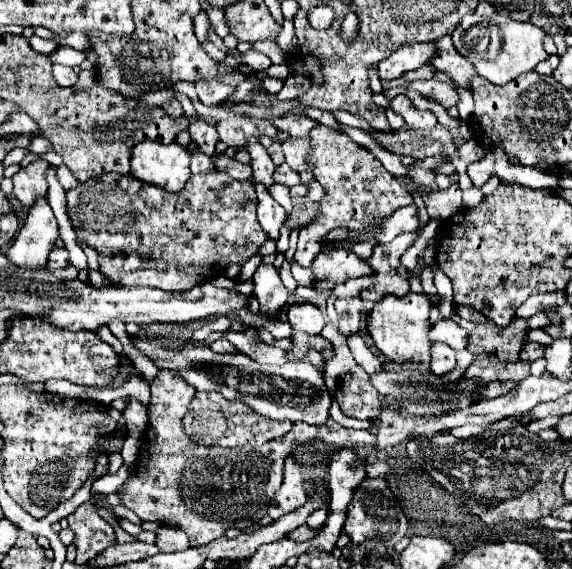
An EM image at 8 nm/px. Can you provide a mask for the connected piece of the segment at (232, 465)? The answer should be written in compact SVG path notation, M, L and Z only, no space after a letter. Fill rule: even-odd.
M159 371L157 373L157 377L153 379L153 385L151 385L149 423L153 423L153 439L163 439L165 449L155 449L155 453L149 451L149 457L143 455L141 461L137 461L133 475L125 481L125 489L117 491L121 503L127 509L131 509L133 513L137 513L143 521L153 521L159 525L183 529L191 541L191 547L207 545L209 541L223 537L225 531L231 527L237 527L243 531L255 527L261 521L261 517L267 515L269 501L283 483L283 461L289 453L299 451L307 441L331 441L333 445L339 445L339 443L335 443L337 429L329 431L327 425L325 427L313 427L307 423L293 423L293 429L287 435L277 437L273 441L267 441L261 447L225 449L219 445L207 447L201 443L193 443L183 429L183 417L187 413L189 397L193 397L193 395L195 395L195 389L189 387L183 381L183 377L179 377L171 371Z

